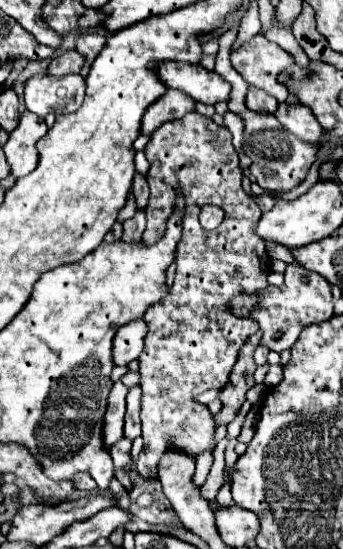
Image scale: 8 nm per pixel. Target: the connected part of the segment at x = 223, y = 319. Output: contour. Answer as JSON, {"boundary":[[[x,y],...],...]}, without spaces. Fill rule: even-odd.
{"boundary":[[[198,112],[186,114],[182,120],[166,122],[166,126],[160,126],[150,142],[144,148],[146,158],[150,160],[150,172],[148,172],[148,186],[150,186],[150,202],[146,208],[146,230],[142,236],[145,245],[156,243],[165,233],[166,220],[176,208],[176,194],[184,194],[184,218],[182,218],[182,238],[176,248],[176,278],[168,294],[152,304],[144,320],[148,324],[148,336],[144,350],[140,354],[140,374],[142,374],[142,438],[144,448],[138,458],[136,472],[144,480],[158,480],[158,462],[164,454],[168,442],[176,444],[180,450],[186,450],[186,454],[192,454],[194,458],[212,446],[214,442],[214,420],[206,406],[194,402],[196,394],[206,392],[216,386],[224,386],[228,382],[228,376],[236,364],[238,352],[246,338],[250,338],[258,324],[250,318],[234,318],[230,310],[226,310],[226,302],[234,294],[256,294],[258,288],[266,288],[266,276],[270,272],[268,260],[264,254],[264,240],[256,234],[258,218],[262,216],[258,204],[242,190],[242,168],[238,164],[238,154],[232,146],[232,134],[228,128],[220,128],[214,124],[214,120],[208,120],[200,116]],[[202,204],[218,204],[224,210],[224,222],[208,232],[198,222],[198,212]]]}

